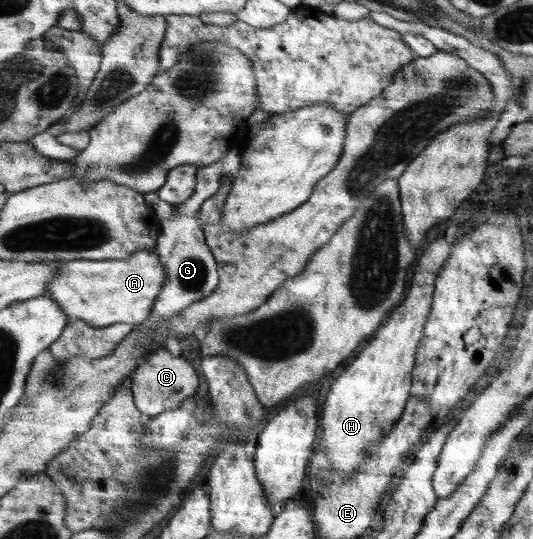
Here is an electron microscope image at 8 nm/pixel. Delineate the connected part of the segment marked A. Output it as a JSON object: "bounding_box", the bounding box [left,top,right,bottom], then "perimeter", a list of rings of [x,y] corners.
{"bounding_box":[43,249,167,327],"perimeter":[[[153,249],[137,250],[124,260],[63,261],[43,295],[56,301],[69,320],[81,319],[94,327],[115,323],[139,325],[149,316],[149,310],[167,282],[165,267],[159,260],[158,253]]]}

